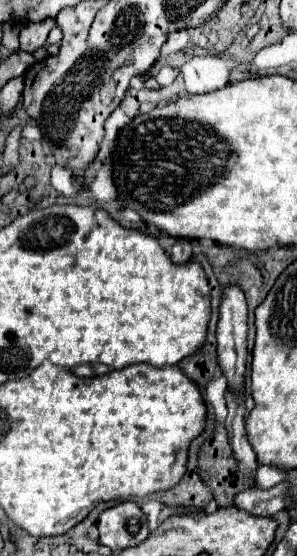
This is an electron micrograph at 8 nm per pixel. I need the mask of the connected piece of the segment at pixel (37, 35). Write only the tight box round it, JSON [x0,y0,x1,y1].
[20,18,56,52]

